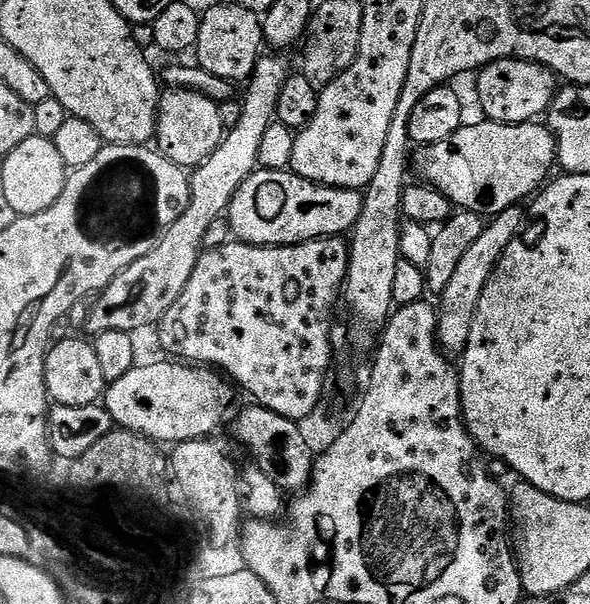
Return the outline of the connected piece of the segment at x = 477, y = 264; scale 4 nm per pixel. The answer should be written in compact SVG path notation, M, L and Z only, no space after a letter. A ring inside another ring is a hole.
M514 207L503 211L498 217L492 218L486 224L483 235L463 255L459 267L455 267L455 275L448 281L447 287L439 294L439 312L437 314L437 343L449 355L460 355L465 352L467 343L471 339L471 327L479 307L479 299L483 295L483 287L491 279L499 259L511 247L511 243L518 240L521 224L525 221L524 208Z

